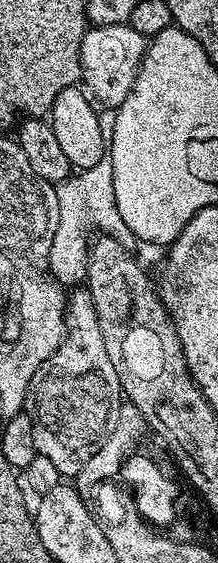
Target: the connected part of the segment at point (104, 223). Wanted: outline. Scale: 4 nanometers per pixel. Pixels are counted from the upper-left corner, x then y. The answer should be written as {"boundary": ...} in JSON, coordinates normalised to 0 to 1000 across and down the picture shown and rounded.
{"boundary":[[[495,277],[459,284],[436,297],[344,307],[317,320],[261,325],[257,336],[275,362],[275,398],[257,405],[257,419],[239,419],[239,448],[220,460],[220,472],[239,478],[321,480],[335,472],[381,471],[385,446],[404,437],[394,414],[408,409],[450,407],[450,412],[564,433],[601,428],[587,398],[550,391],[550,377],[532,369],[523,307],[514,284]]]}

